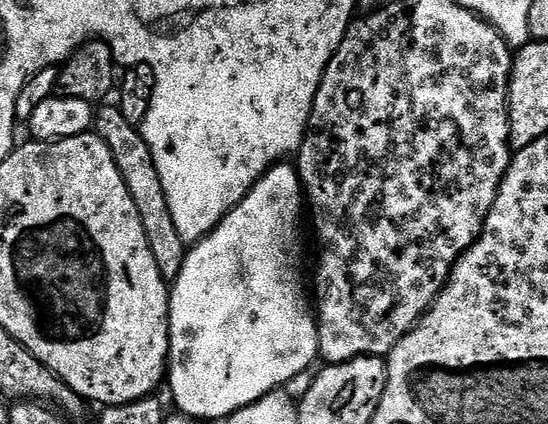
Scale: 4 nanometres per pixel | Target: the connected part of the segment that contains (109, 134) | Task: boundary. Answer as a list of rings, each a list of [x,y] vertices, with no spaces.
[[[101,103],[95,109],[95,134],[98,138],[102,138],[102,142],[106,142],[106,146],[114,158],[114,166],[118,166],[118,174],[122,176],[122,182],[126,184],[126,190],[130,192],[130,198],[133,199],[138,218],[142,218],[142,230],[146,236],[150,254],[156,259],[161,270],[167,270],[171,264],[172,267],[179,265],[180,261],[184,259],[186,242],[182,238],[178,238],[174,220],[170,218],[170,212],[166,206],[166,194],[162,190],[162,182],[158,178],[150,148],[144,142],[141,129],[124,117],[119,106],[115,103],[108,103]]]

